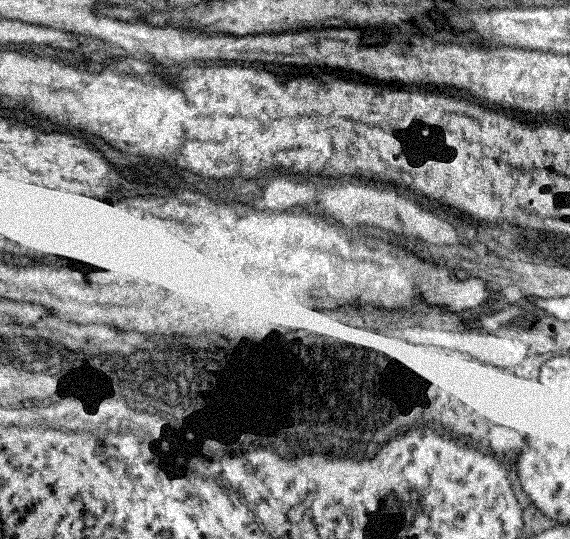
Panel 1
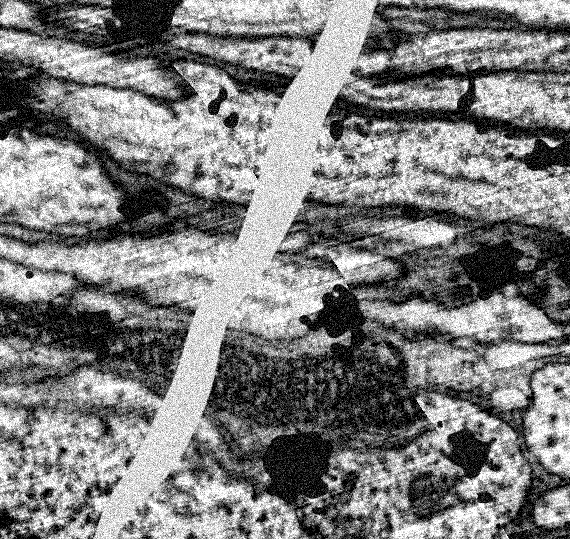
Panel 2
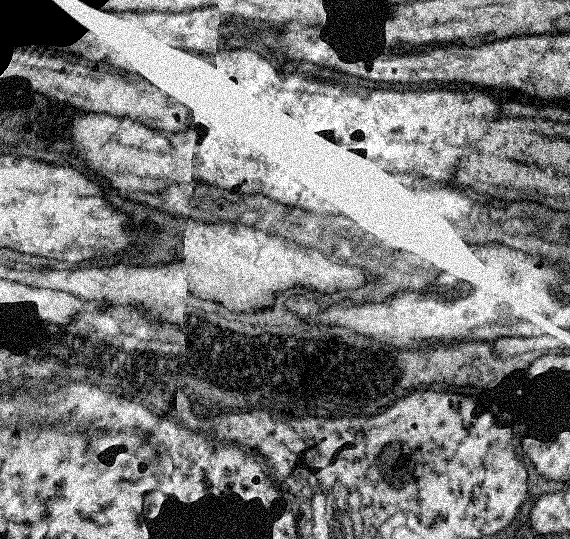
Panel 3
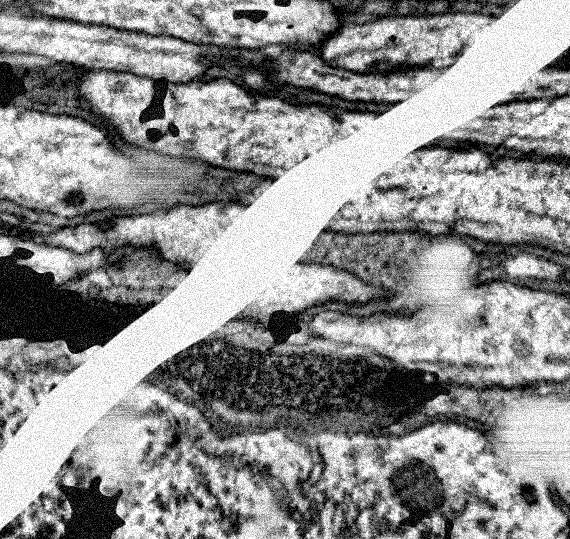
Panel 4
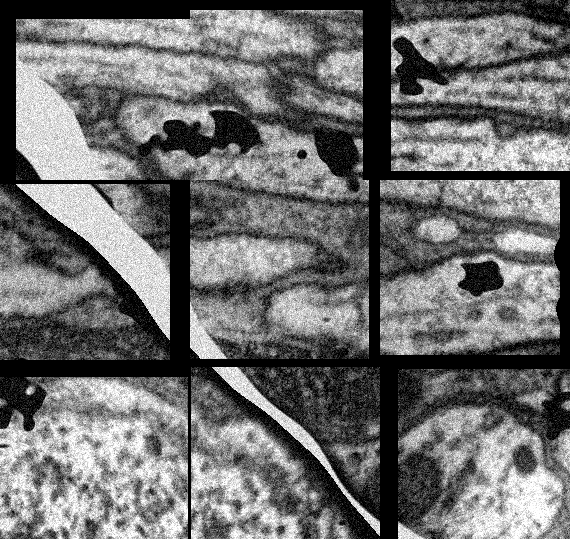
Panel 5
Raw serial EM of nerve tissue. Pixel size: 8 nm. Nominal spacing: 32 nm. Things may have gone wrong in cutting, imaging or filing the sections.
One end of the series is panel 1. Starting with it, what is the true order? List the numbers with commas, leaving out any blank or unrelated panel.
1, 2, 3, 4, 5

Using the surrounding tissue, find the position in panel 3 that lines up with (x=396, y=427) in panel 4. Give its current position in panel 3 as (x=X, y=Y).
(x=374, y=404)

